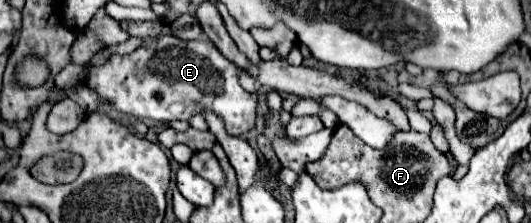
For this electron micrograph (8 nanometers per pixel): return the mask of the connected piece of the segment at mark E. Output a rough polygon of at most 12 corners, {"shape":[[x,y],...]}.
{"shape":[[157,21],[85,65],[85,85],[135,119],[213,111],[229,135],[255,127],[257,93],[211,41]]}

